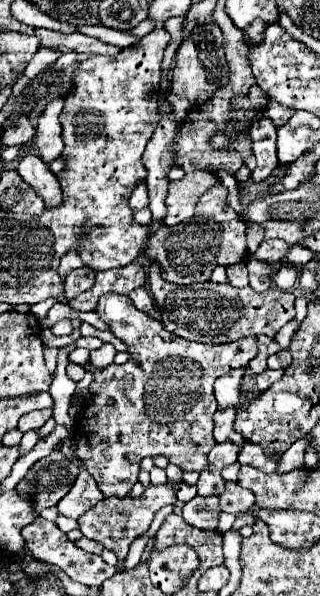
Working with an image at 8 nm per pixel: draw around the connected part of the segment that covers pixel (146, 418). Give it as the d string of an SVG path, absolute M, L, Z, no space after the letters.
M117 293L104 294L96 312L110 326L110 330L114 330L116 336L120 336L130 346L130 360L126 364L111 364L106 370L96 369L90 362L84 365L85 370L94 372L94 380L90 384L92 400L84 402L84 412L76 416L72 434L76 434L78 444L76 454L80 460L84 460L88 472L98 482L98 488L104 492L104 496L124 498L138 482L140 460L156 454L166 456L182 470L204 470L208 464L206 454L216 444L212 436L212 416L218 408L214 398L214 380L234 368L248 366L256 354L256 340L242 338L228 344L202 344L186 340L168 332L160 320L138 312L128 296Z

